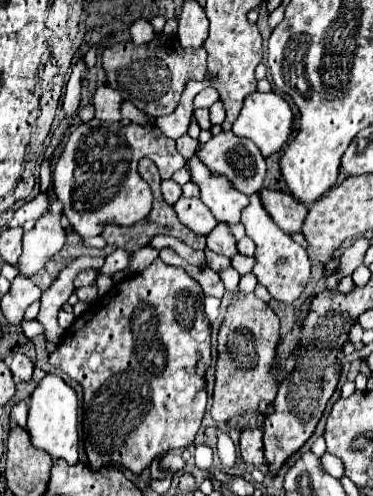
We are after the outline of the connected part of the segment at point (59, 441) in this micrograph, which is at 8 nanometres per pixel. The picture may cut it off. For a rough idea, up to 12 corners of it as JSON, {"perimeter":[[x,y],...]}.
{"perimeter":[[54,373],[32,393],[32,445],[80,457],[78,395]]}

